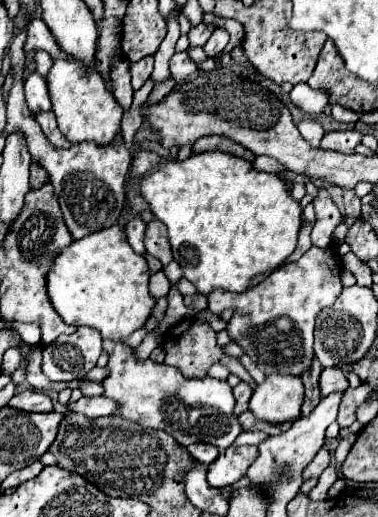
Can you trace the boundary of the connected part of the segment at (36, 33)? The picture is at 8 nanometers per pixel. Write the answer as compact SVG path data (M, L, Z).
M27 18L27 40L25 40L25 52L31 50L45 50L51 54L51 58L65 58L67 54L59 50L57 42L53 40L53 34L49 32L49 28L45 26L43 20L39 18Z

